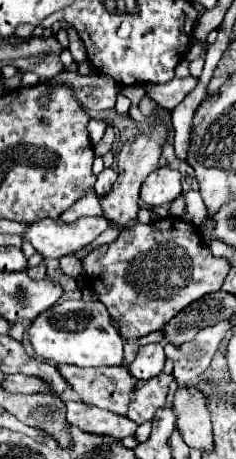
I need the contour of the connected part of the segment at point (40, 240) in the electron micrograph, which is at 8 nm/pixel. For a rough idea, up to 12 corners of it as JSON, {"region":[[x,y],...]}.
{"region":[[39,220],[25,230],[47,260],[75,254],[109,220]]}

